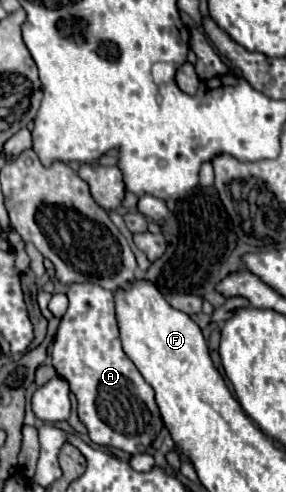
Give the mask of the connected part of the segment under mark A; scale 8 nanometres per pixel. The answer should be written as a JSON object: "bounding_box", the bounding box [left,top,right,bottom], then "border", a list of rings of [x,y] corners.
{"bounding_box":[54,283,162,455],"border":[[[72,283],[68,287],[68,311],[64,313],[56,339],[54,339],[54,369],[56,373],[68,381],[72,393],[78,401],[78,417],[88,429],[88,437],[96,445],[116,447],[130,455],[142,453],[162,431],[160,409],[154,401],[152,387],[142,379],[136,365],[124,353],[122,343],[118,339],[118,325],[114,319],[114,299],[112,291],[96,285],[96,283]]]}

